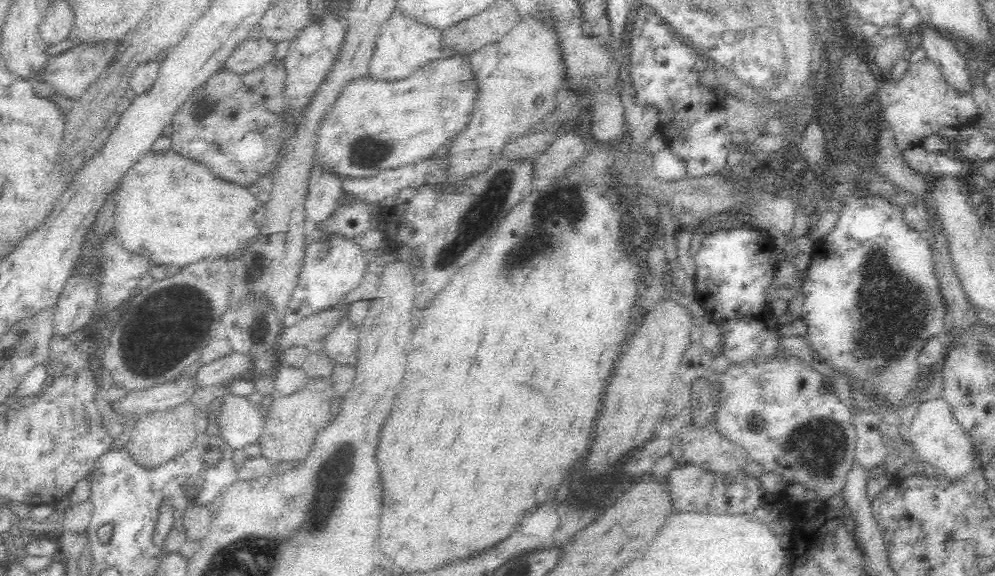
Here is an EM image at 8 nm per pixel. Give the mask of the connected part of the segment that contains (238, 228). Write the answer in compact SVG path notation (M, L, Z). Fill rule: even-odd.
M171 148L166 152L147 151L128 168L128 172L122 176L118 188L114 190L114 208L112 208L114 236L120 242L120 247L126 250L128 255L140 256L146 262L154 262L154 264L178 264L178 266L194 262L194 260L200 260L204 256L220 256L220 254L228 254L228 252L236 250L238 246L242 246L246 240L250 240L258 232L258 228L264 222L264 214L266 214L266 210L260 206L260 202L254 198L253 194L246 192L246 186L236 186L236 184L230 184L230 182L224 182L223 179L212 176L206 166L182 156L182 154L173 151Z

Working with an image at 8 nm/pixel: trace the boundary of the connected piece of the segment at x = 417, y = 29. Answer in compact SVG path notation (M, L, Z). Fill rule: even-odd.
M394 10L392 16L381 24L375 48L370 62L370 74L382 80L402 80L404 76L410 76L412 72L416 72L432 60L460 56L460 52L456 52L444 42L442 29L402 10Z

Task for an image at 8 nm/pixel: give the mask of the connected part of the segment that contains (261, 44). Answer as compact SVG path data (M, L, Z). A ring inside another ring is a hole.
M264 36L257 39L248 38L232 52L225 66L242 74L272 62L275 60L274 56L276 56L276 43L272 39Z

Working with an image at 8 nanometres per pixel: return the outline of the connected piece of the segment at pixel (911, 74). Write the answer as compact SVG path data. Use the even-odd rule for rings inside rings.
M928 56L922 60L909 61L909 67L900 78L880 75L875 95L880 110L894 127L896 142L903 151L924 144L923 138L937 134L940 129L972 123L977 113L975 100L950 90L938 67Z

